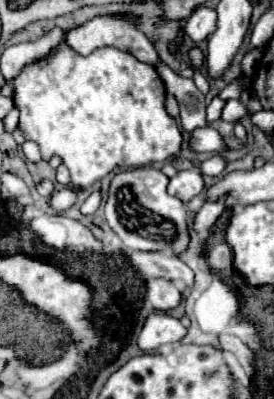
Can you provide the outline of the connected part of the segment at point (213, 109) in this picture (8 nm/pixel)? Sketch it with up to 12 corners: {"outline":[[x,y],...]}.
{"outline":[[214,97],[206,108],[208,122],[220,119],[224,101]]}

